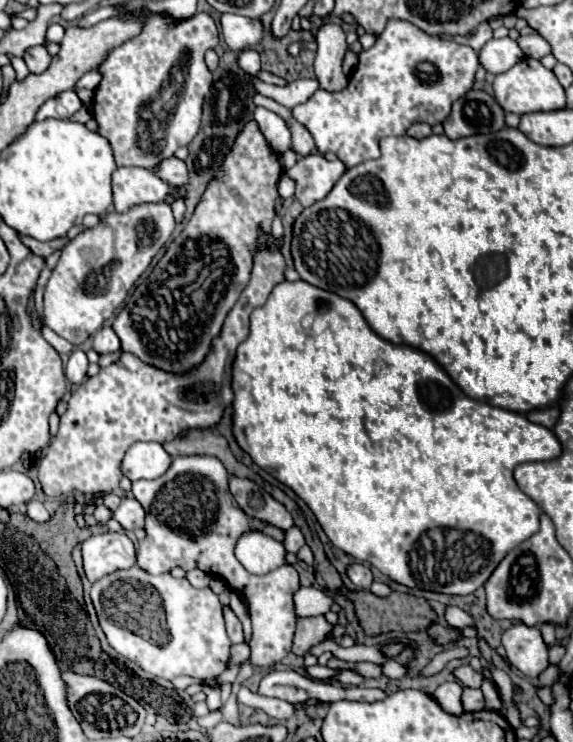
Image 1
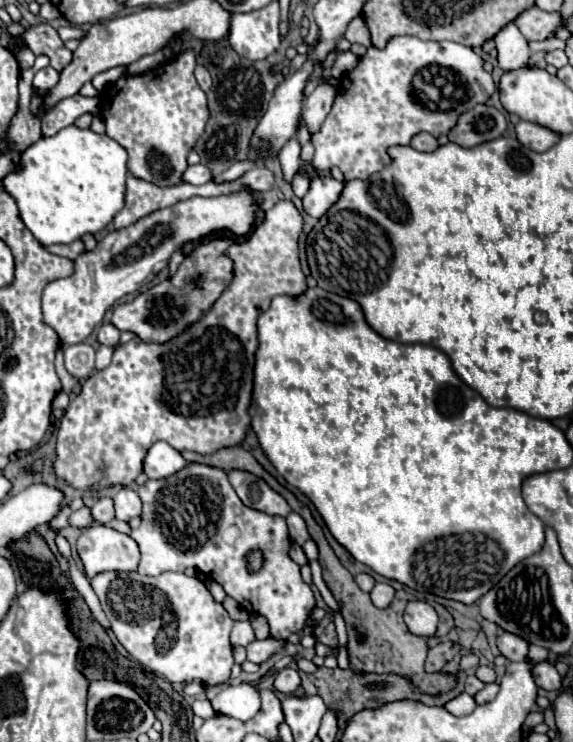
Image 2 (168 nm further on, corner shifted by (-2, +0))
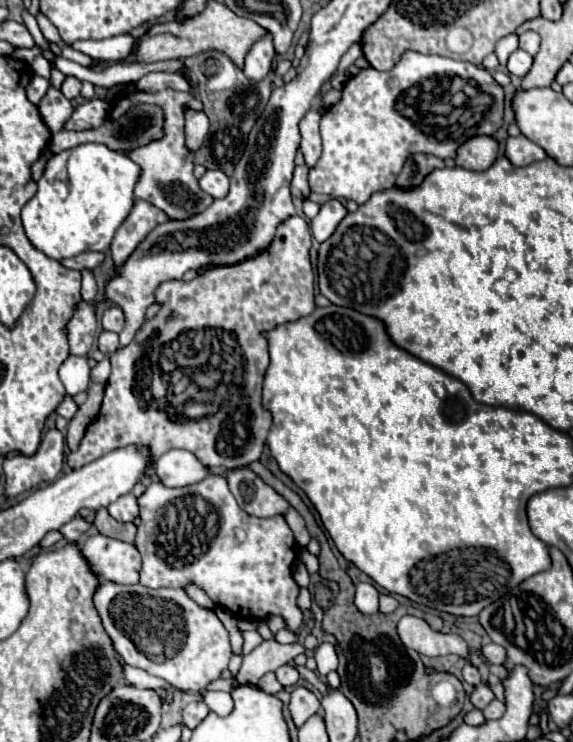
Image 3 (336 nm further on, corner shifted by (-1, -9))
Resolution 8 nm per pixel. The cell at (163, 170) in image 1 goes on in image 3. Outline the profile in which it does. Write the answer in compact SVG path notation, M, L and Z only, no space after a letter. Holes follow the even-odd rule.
M207 170L199 178L199 188L203 192L211 194L213 198L223 198L229 190L229 178L221 170Z

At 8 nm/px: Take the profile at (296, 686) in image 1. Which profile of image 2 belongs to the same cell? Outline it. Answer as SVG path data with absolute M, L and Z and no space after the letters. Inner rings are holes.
M286 667L280 673L276 673L276 679L274 679L276 691L282 691L282 693L290 695L290 693L294 693L298 689L298 685L300 685L300 675L298 675L296 669Z

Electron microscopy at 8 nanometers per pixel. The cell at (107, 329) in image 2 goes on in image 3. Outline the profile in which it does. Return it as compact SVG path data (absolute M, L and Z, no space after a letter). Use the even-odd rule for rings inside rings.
M101 332L101 336L99 336L99 350L103 354L115 352L117 346L119 346L119 336L115 332Z

